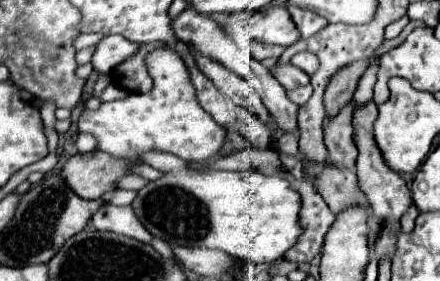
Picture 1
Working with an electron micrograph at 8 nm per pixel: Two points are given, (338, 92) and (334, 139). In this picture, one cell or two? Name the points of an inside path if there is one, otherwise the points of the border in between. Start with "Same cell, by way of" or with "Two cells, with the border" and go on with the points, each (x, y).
Two cells, with the border (326, 118), (334, 117), (335, 115), (337, 115), (337, 113), (339, 113), (339, 111), (344, 106), (347, 106), (347, 103), (350, 103), (353, 100)

